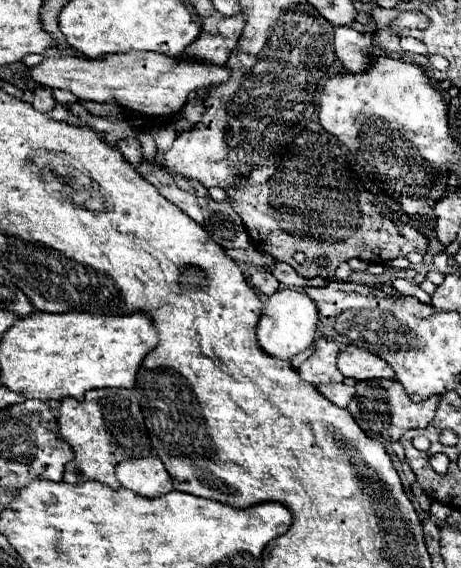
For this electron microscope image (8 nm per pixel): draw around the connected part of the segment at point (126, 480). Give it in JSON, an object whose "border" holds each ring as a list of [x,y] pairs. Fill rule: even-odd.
{"border":[[[158,457],[122,461],[116,465],[116,477],[122,487],[144,497],[160,497],[172,491],[170,475]]]}

